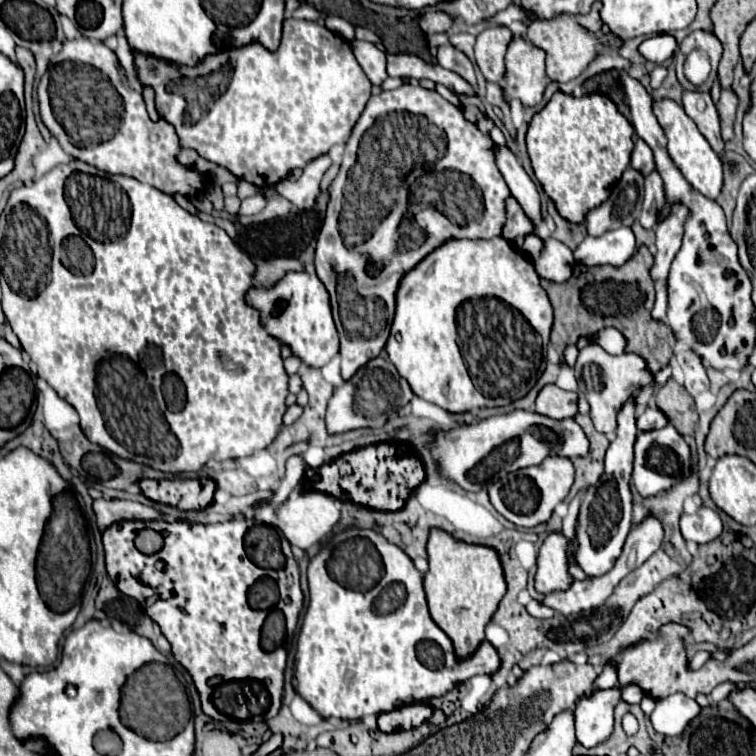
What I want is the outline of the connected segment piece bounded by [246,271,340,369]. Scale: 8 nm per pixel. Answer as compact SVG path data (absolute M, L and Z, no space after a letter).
M288 273L270 289L254 287L248 291L246 301L262 315L262 323L270 335L280 339L282 345L290 345L292 353L310 367L324 367L340 349L338 333L330 315L330 301L322 281L316 275Z

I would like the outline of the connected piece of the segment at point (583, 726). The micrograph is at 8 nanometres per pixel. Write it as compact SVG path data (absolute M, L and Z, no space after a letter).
M620 689L596 691L576 703L576 739L584 747L594 747L610 737L614 725L614 707L620 701Z

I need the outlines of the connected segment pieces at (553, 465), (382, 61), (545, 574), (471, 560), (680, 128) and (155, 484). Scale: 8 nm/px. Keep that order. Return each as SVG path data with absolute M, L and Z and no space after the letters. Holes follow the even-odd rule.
M546 457L540 465L532 465L520 471L514 471L508 475L508 483L502 489L501 481L492 483L488 488L488 496L494 509L504 515L508 521L512 521L518 527L536 527L546 523L552 517L554 507L566 499L570 493L570 487L574 483L574 463L566 457ZM502 489L502 497L500 492Z
M354 39L350 45L352 51L356 47L356 59L364 73L368 75L368 79L372 81L372 85L380 85L386 79L386 55L370 41Z
M550 533L540 547L536 589L540 593L552 593L568 589L572 575L566 569L566 539L560 533Z
M432 529L428 539L428 565L430 571L424 577L424 591L430 615L434 623L450 637L456 657L468 659L484 641L484 629L506 595L506 581L498 553L490 547L456 541L452 535Z
M654 99L652 101L652 111L654 111L660 127L666 133L668 155L674 161L674 165L682 171L682 175L686 177L686 181L696 191L700 191L708 199L716 199L718 193L720 193L720 187L722 187L722 171L724 169L722 169L722 161L716 157L716 153L712 151L710 143L706 141L706 137L698 131L698 125L686 115L684 107L678 105L672 99Z
M142 479L140 489L148 499L156 503L164 503L180 511L192 511L192 509L202 511L212 503L212 495L216 487L210 479L202 479L202 481Z

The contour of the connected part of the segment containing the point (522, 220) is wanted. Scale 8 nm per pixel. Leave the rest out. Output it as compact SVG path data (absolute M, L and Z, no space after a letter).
M508 199L506 201L506 211L508 211L508 219L506 219L506 225L502 229L502 237L508 239L508 241L514 241L516 237L524 237L528 233L534 231L532 223L528 221L528 217L524 215L522 207L516 203L516 199Z

